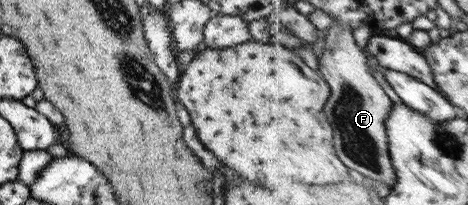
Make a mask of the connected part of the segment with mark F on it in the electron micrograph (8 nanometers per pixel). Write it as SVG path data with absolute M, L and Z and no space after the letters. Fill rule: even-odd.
M333 16L331 18L332 25L326 29L327 45L318 58L318 70L321 70L321 74L325 76L333 90L327 102L327 118L331 126L337 130L335 138L337 154L341 154L341 160L351 170L356 170L365 178L375 179L392 189L397 183L397 172L393 168L389 134L385 123L391 113L393 102L369 70L367 56L363 48L355 42L353 27L343 25Z

